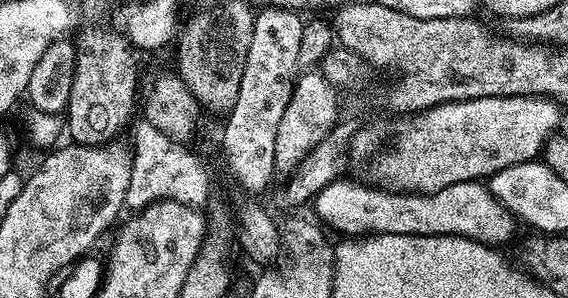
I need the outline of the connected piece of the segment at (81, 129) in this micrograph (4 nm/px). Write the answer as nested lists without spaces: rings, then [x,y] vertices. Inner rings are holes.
[[[104,26],[86,27],[74,43],[75,72],[66,107],[66,132],[77,145],[105,145],[127,124],[134,108],[138,80],[135,53],[123,33],[112,32]]]

